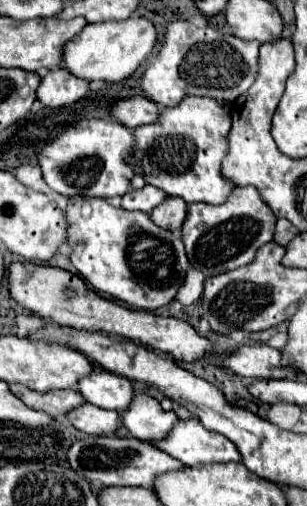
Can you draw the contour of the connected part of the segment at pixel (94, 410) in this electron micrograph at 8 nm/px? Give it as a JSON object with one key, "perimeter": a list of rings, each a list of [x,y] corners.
{"perimeter":[[[83,403],[67,413],[67,421],[89,435],[113,435],[115,429],[121,425],[119,413],[109,409],[99,409],[91,403]]]}

